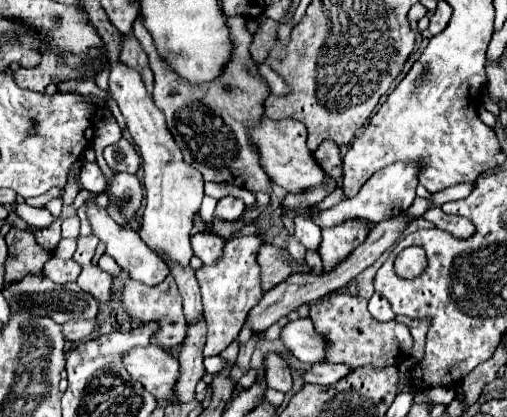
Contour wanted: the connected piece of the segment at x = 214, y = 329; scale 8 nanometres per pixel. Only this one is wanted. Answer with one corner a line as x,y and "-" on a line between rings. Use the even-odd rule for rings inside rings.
260,234
228,238
224,246
224,258
220,258
216,266
202,266
200,270
196,270
196,278
200,282
200,292
202,292
204,316
208,322
204,356
218,356
240,334
240,328
248,312
260,302
264,290
262,290
262,278
260,278
260,266
256,262
256,254
262,244
264,242

